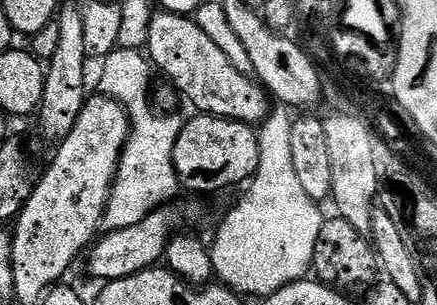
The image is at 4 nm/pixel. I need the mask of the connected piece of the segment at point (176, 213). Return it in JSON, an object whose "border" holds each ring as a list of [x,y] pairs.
{"border":[[[182,203],[179,207],[170,206],[174,205],[157,207],[152,213],[148,213],[148,217],[144,217],[144,221],[136,221],[136,225],[107,230],[105,232],[107,235],[103,234],[89,250],[91,277],[102,279],[103,284],[108,284],[117,279],[132,277],[141,271],[157,268],[163,262],[166,247],[169,246],[176,232],[185,228],[182,227],[185,223],[194,223],[202,215],[202,207],[198,203]]]}

